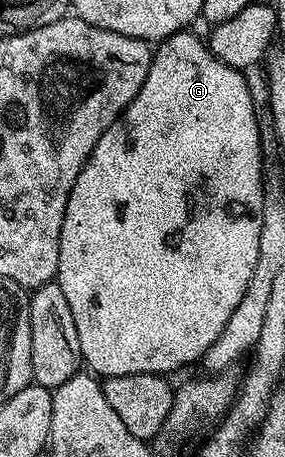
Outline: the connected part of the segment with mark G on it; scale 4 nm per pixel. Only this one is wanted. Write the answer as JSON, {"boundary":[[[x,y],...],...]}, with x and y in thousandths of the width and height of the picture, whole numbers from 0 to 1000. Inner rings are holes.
{"boundary":[[[677,70],[607,74],[540,107],[530,149],[516,158],[516,175],[502,175],[502,193],[488,193],[474,219],[446,228],[439,243],[386,271],[375,289],[347,298],[347,315],[333,315],[319,341],[298,352],[235,438],[193,615],[221,630],[249,691],[263,691],[295,799],[340,823],[579,823],[596,816],[589,810],[663,801],[688,783],[691,790],[716,786],[740,753],[754,753],[782,718],[796,718],[811,683],[839,674],[839,656],[853,656],[853,639],[867,639],[867,621],[881,621],[895,569],[909,569],[909,508],[923,499],[933,400],[923,381],[916,389],[916,284],[902,278],[888,206],[874,199],[874,179],[849,155],[782,140],[733,112],[709,85],[702,92],[684,77],[663,72]]]}

